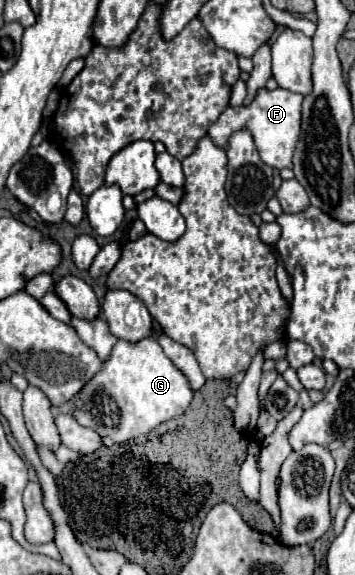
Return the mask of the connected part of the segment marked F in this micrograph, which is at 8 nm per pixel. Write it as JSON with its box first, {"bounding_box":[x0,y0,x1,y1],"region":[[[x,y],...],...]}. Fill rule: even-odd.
{"bounding_box":[208,89,302,169],"region":[[[260,89],[256,99],[244,107],[228,107],[220,119],[216,123],[210,125],[208,135],[214,139],[216,145],[220,147],[228,147],[228,137],[236,131],[236,129],[248,129],[254,135],[258,153],[262,157],[262,161],[272,167],[272,169],[292,169],[292,155],[296,149],[296,141],[300,137],[300,109],[302,109],[302,95],[298,93],[290,93],[286,89]]]}

